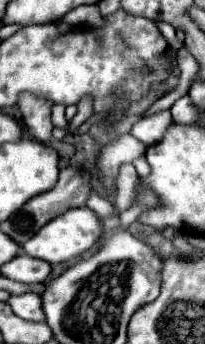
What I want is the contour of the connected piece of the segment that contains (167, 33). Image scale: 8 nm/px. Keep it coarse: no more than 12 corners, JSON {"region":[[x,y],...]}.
{"region":[[157,22],[161,34],[173,50],[181,50],[183,42],[175,36],[175,28],[165,22]]}

